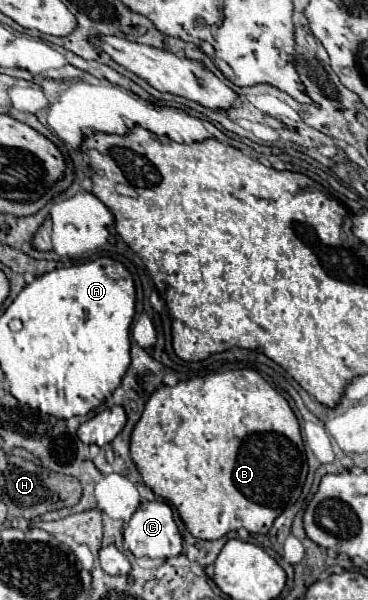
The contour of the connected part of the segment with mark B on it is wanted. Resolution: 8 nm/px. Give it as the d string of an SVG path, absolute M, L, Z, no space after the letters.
M234 369L234 371L222 371L222 373L212 373L212 375L204 375L204 377L194 377L194 379L186 379L180 381L176 387L168 387L162 385L160 389L156 389L150 399L144 405L142 417L140 421L134 425L132 429L132 437L130 437L130 457L136 465L136 469L140 471L144 483L154 491L154 495L170 501L180 519L184 521L186 529L196 537L196 539L220 539L230 531L236 531L240 527L248 529L250 533L268 533L274 519L290 505L296 503L296 499L300 497L302 491L302 483L306 479L308 473L308 465L306 465L306 453L304 453L304 443L300 437L300 427L298 427L298 419L294 415L294 411L290 409L288 401L274 389L270 387L270 383L256 373L254 369Z

